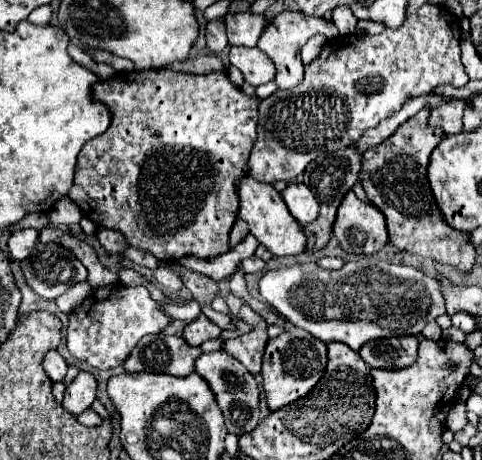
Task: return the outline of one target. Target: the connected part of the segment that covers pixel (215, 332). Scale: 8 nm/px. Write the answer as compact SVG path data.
M198 315L192 323L188 323L188 325L184 327L182 337L184 337L184 341L186 341L188 345L200 347L204 341L220 337L220 327L214 325L206 315Z

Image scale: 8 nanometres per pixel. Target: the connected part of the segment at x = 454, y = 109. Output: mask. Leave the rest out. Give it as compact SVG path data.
M450 101L440 105L438 109L430 111L430 119L428 125L430 127L440 127L446 135L454 135L454 133L462 133L462 113L464 113L466 101Z

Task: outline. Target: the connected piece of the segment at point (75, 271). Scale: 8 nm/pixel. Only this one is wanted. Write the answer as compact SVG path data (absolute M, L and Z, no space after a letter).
M38 243L34 253L20 263L20 269L34 293L46 299L56 299L68 287L88 277L86 267L76 255L58 243Z

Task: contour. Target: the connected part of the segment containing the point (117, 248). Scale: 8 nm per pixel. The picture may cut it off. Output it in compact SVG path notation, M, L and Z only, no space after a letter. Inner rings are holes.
M100 227L98 233L96 233L96 237L98 237L100 245L102 245L108 253L118 255L120 251L126 249L126 239L124 239L118 231L114 231L114 229L104 229L104 227Z

